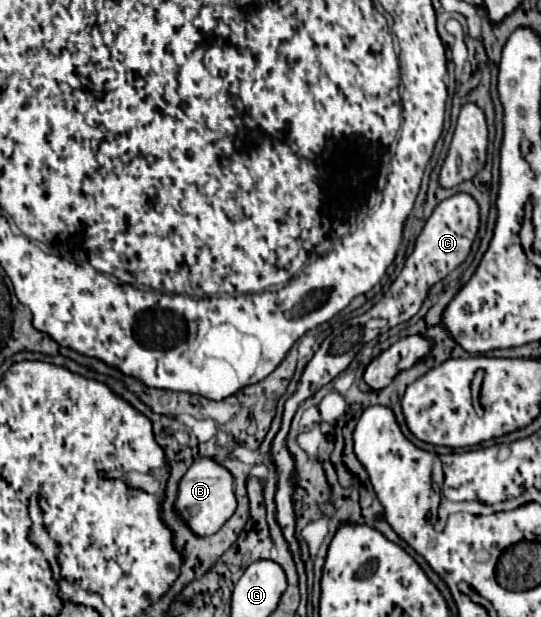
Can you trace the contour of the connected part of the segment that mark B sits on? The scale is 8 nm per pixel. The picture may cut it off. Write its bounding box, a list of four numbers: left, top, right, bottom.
[175,459,237,537]

